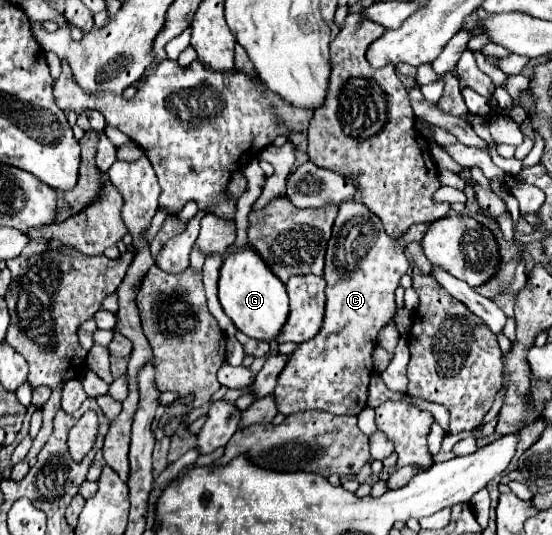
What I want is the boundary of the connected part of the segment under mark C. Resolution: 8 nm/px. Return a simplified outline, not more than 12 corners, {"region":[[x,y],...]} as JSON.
{"region":[[340,203],[320,333],[288,357],[276,409],[360,415],[404,249]]}

